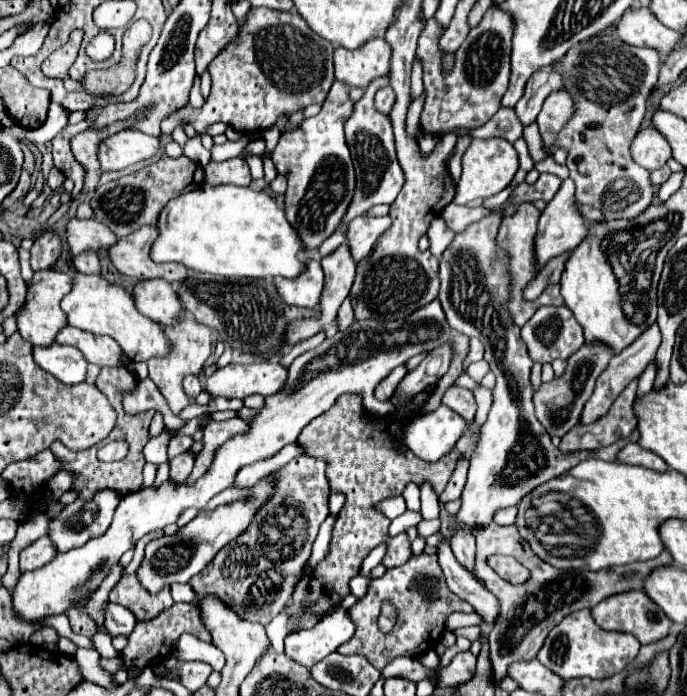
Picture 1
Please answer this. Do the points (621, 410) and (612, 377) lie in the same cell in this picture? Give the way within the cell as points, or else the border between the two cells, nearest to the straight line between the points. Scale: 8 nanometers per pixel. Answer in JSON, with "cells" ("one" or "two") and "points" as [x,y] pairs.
{"cells":"two","points":[[578,425],[592,424],[601,416],[604,416],[604,413],[611,409],[619,394],[635,378],[639,377]]}

